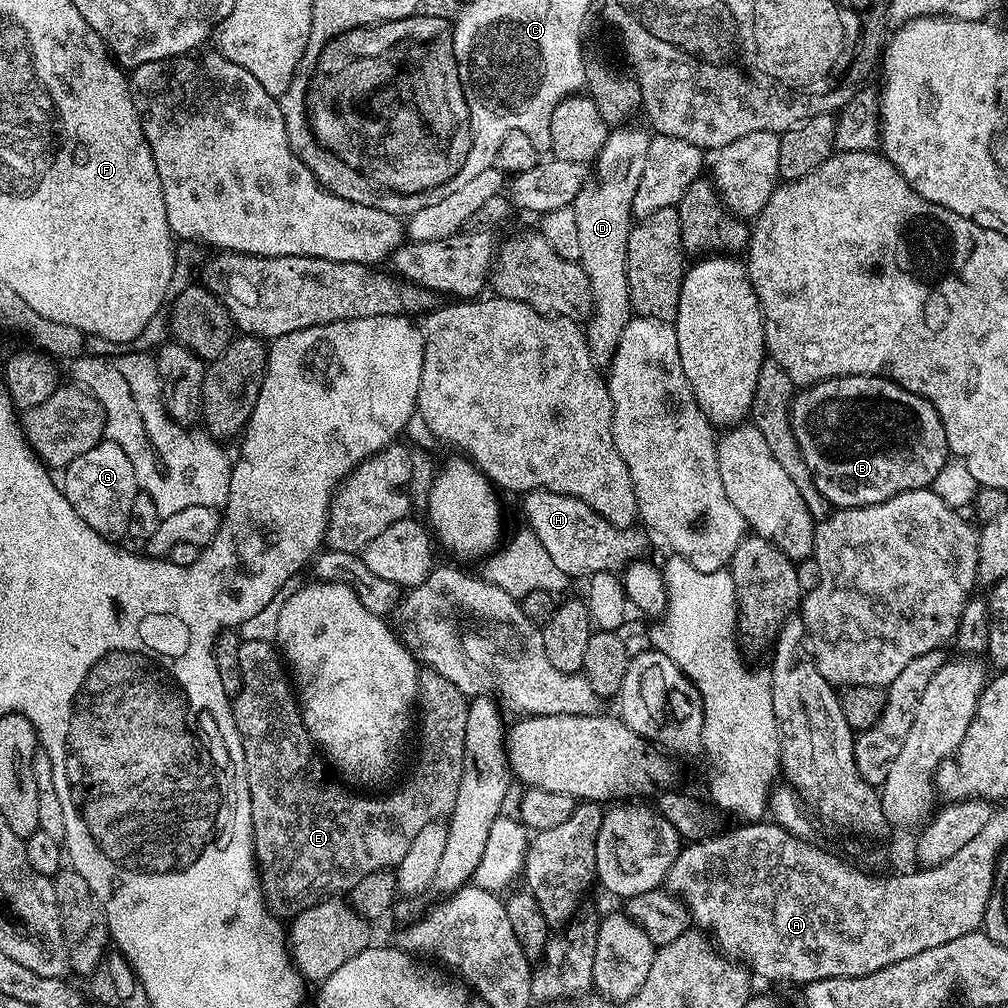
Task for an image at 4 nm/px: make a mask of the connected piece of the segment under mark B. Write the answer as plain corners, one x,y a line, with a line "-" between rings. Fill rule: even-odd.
838,376
834,380
820,380
816,384
807,385
803,390
797,391
792,397
790,405
792,414
792,433
800,447
802,458
812,472
818,490
828,499
829,505
837,509
861,508
867,504
877,504
896,496
900,492
915,492
917,488
928,488
938,476
944,464
949,459
950,453
946,442
944,427
938,418
936,408
926,398
906,390
896,381
878,376

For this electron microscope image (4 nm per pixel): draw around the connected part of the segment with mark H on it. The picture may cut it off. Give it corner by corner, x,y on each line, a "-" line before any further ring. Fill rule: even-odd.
537,488
523,493
522,500
524,500
524,516
528,519
527,527
538,538
538,542
544,547
546,554
550,554
550,558
554,558
554,566
558,566
558,570
562,570
565,574
583,570
584,544
597,544
598,547
609,548
612,552
625,552
628,558
640,558
645,555
643,552
648,540
642,533
635,532
632,526
621,530
615,523
602,518
599,513
576,496
568,496
564,492
549,492
546,488

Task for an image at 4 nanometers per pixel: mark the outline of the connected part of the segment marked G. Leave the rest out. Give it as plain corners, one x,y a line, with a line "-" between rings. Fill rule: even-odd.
107,438
101,440
101,444
96,444
93,448
85,447
69,461
62,472
64,473
62,487
74,510
95,532
113,534
112,532
118,531
127,522
128,515
132,512
132,503
136,500
136,492
138,493
138,481
132,463
128,461
127,454
116,445
116,441

